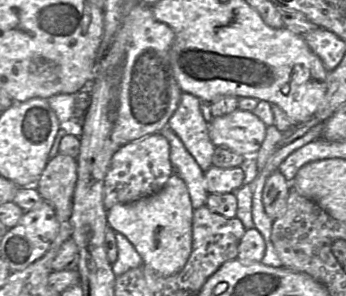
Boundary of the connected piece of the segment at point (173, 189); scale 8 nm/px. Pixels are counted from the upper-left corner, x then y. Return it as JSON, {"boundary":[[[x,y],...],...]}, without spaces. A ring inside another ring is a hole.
{"boundary":[[[172,174],[155,194],[134,203],[116,204],[107,210],[107,222],[109,228],[123,234],[132,243],[144,265],[163,276],[171,276],[182,270],[191,254],[193,214],[194,209],[185,183],[177,175]]]}

